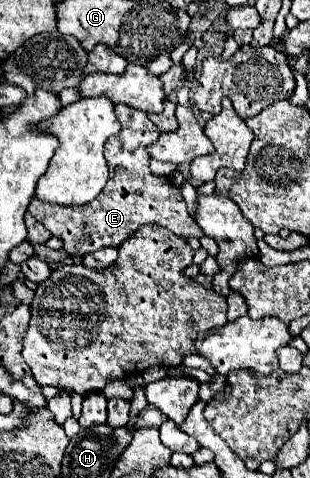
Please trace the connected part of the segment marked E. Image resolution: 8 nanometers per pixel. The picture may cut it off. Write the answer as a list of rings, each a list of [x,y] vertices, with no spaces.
[[[126,104],[116,106],[116,116],[122,130],[106,140],[104,156],[110,166],[110,178],[96,200],[84,206],[54,206],[42,204],[40,200],[32,198],[28,212],[40,224],[44,224],[52,232],[52,236],[58,236],[64,242],[62,248],[70,256],[86,256],[88,252],[96,252],[106,246],[118,248],[128,236],[132,236],[142,224],[148,222],[160,224],[182,238],[202,238],[204,232],[196,224],[196,220],[190,218],[180,190],[176,190],[170,178],[150,172],[150,156],[146,152],[146,146],[158,140],[158,128],[154,128],[152,120],[142,110],[128,108]]]

